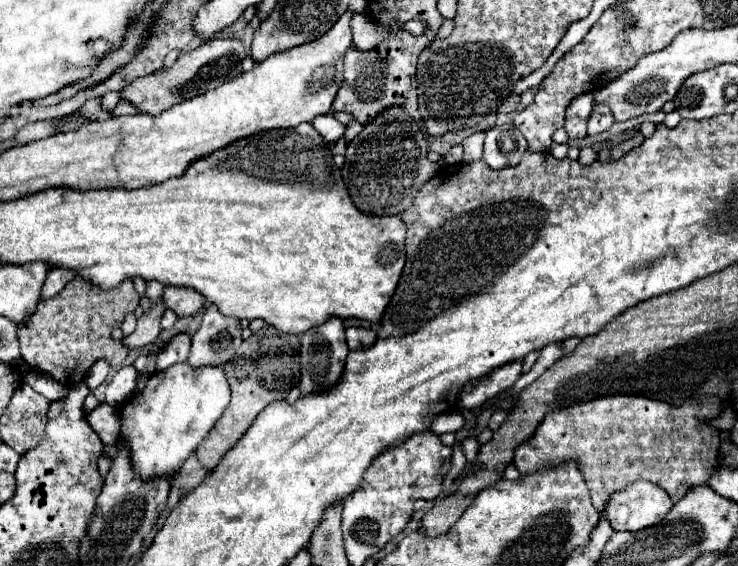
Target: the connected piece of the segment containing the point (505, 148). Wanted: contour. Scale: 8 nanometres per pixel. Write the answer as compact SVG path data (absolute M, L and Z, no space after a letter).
M514 124L494 126L484 138L484 162L492 170L516 166L526 152L526 138Z

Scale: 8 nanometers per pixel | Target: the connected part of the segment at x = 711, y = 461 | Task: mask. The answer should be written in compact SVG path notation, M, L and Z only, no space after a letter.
M604 396L562 410L554 410L548 412L538 424L538 430L514 450L514 466L520 474L528 474L546 464L560 464L570 458L578 460L590 490L592 504L600 512L604 510L604 504L612 492L624 488L624 484L630 484L634 480L654 482L660 488L664 488L674 502L678 502L690 486L708 484L714 468L720 466L718 430L702 424L704 418L718 416L718 402L720 400L696 404L688 400L688 404L670 406L660 400L648 400L640 396Z

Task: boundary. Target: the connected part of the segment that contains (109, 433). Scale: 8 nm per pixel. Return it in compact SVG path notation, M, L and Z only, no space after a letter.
M96 406L92 412L86 412L84 416L104 444L114 444L116 442L116 438L120 434L120 420L118 420L116 408Z

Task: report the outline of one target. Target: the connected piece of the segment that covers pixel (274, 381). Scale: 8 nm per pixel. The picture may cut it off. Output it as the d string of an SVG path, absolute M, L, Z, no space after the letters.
M264 328L262 332L252 334L242 344L240 358L234 358L228 366L224 366L224 374L232 390L232 400L224 410L224 416L216 422L216 428L212 428L212 432L208 434L208 440L204 440L204 444L200 444L200 448L196 450L196 458L202 468L206 468L208 472L214 470L220 458L246 434L262 408L266 408L270 402L284 400L288 392L300 382L298 350L298 336L278 332L276 328Z

